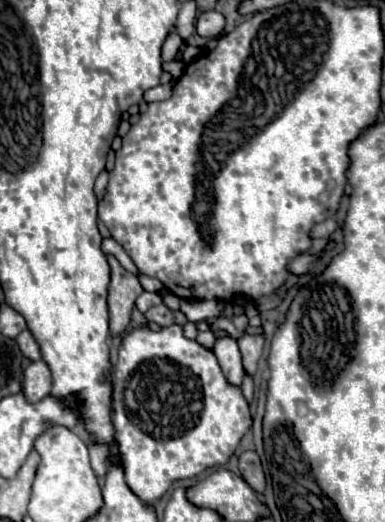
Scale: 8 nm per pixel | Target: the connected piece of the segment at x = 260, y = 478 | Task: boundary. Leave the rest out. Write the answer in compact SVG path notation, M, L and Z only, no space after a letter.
M244 451L240 455L240 473L244 477L244 481L258 493L264 493L266 489L266 477L262 471L262 463L256 451Z

